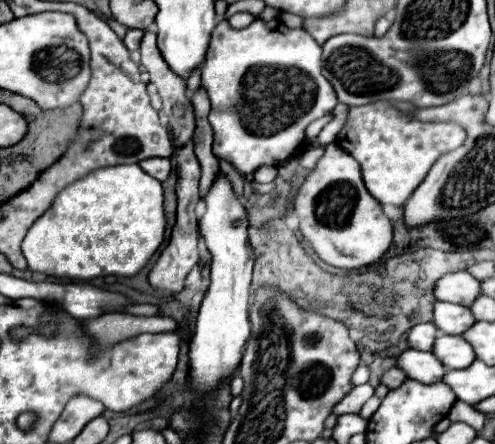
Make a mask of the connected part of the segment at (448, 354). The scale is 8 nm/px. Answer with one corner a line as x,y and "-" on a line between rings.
438,336
432,348
432,354
446,366
452,368
466,368
474,362
474,350
462,336

